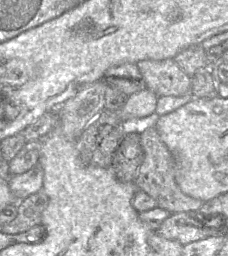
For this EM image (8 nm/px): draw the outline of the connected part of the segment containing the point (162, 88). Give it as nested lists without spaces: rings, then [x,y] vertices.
[[[173,59],[142,60],[137,64],[146,87],[156,96],[182,96],[191,93],[191,76]]]

